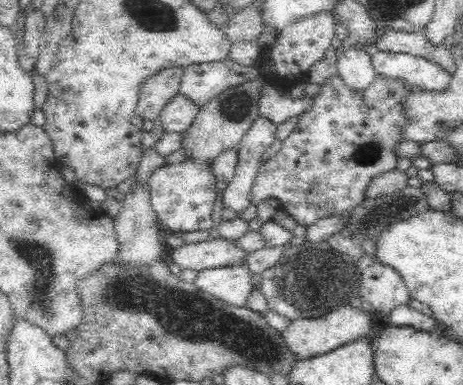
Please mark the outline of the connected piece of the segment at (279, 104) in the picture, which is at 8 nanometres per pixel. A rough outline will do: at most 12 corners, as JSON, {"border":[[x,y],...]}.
{"border":[[263,90],[259,111],[276,126],[304,113],[310,97],[293,99]]}

